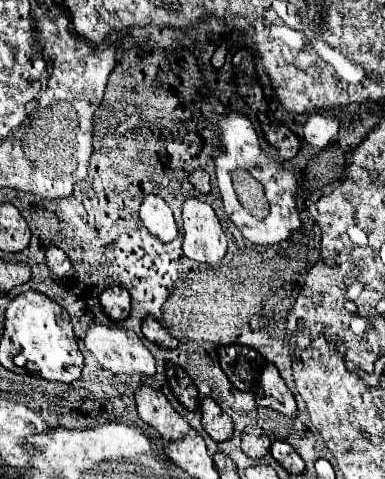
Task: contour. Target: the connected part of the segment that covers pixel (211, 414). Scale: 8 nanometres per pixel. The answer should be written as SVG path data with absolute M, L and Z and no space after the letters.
M212 399L202 401L202 427L214 441L226 441L232 437L234 423L230 415L226 415L220 405Z

